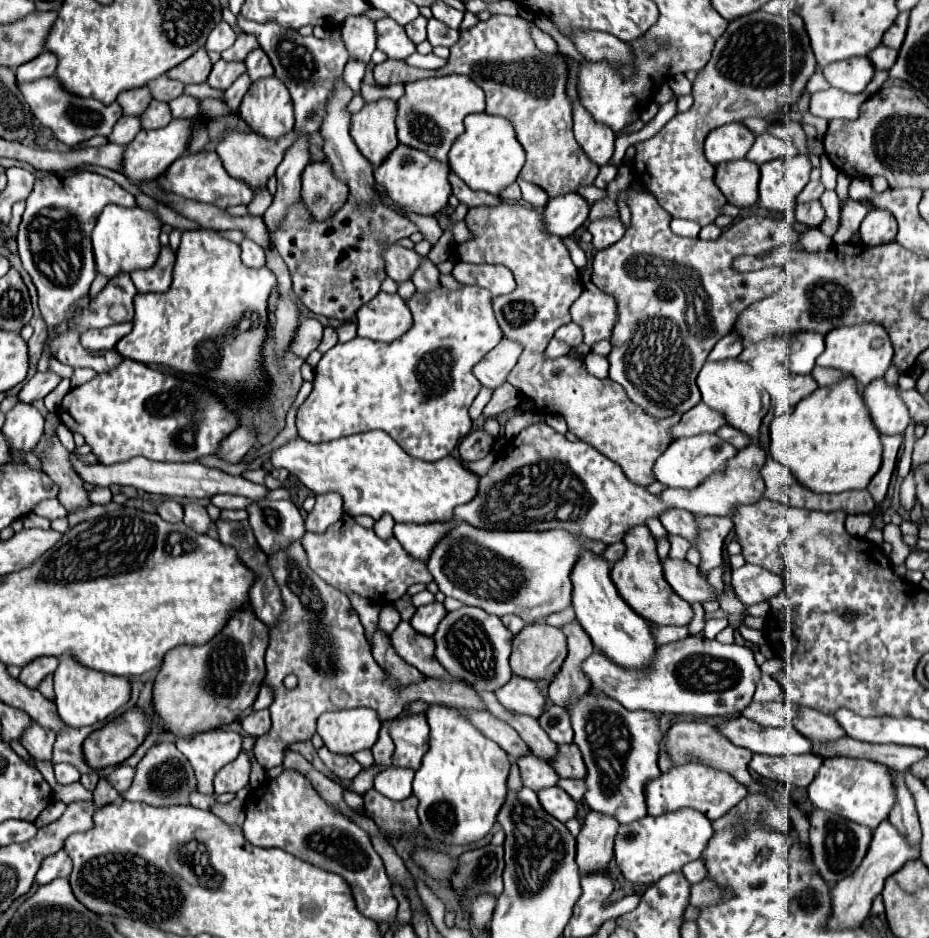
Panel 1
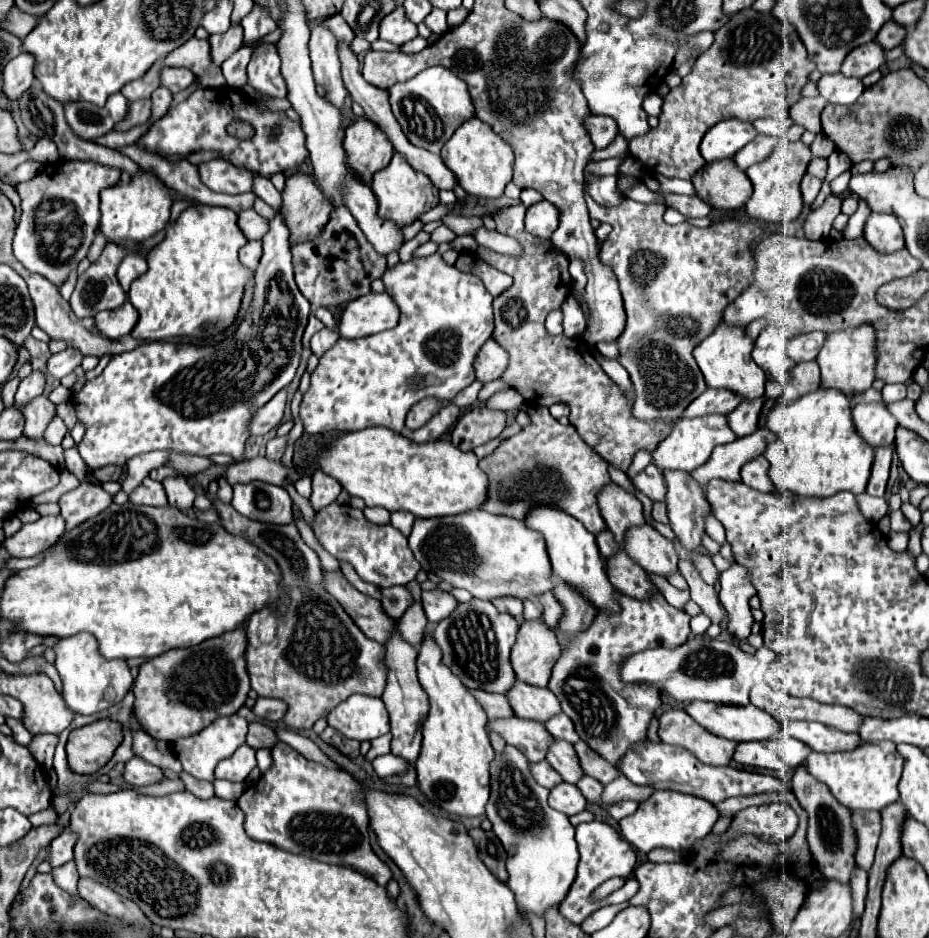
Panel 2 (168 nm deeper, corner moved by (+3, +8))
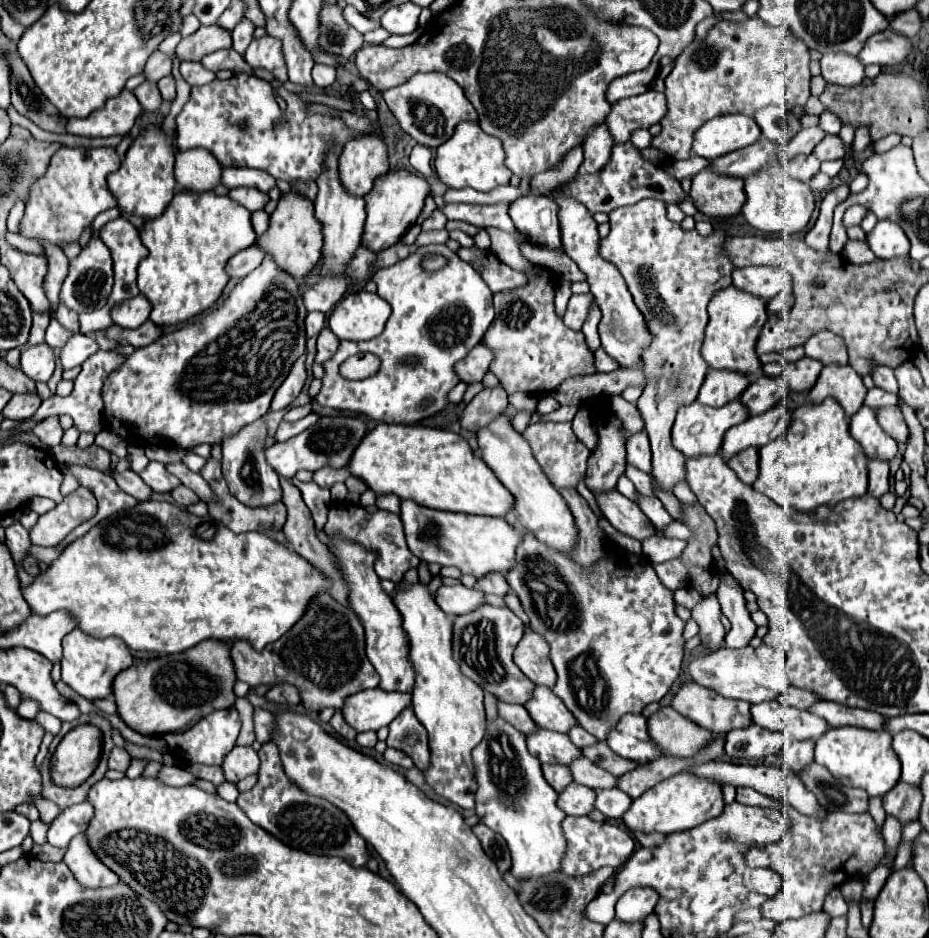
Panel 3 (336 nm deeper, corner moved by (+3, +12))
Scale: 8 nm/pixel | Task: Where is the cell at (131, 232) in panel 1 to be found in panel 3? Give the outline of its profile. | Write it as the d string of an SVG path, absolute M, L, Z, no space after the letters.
M149 124L141 130L141 134L133 140L131 148L127 150L121 168L107 176L111 192L117 196L117 206L123 212L137 214L141 218L157 218L163 214L171 198L175 196L175 178L173 178L173 146L175 138L161 130L161 126Z

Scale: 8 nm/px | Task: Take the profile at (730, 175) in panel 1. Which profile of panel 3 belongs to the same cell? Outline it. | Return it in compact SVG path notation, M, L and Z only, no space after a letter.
M707 168L693 176L689 196L695 208L711 218L735 216L745 204L743 180L735 180L731 176L715 176Z

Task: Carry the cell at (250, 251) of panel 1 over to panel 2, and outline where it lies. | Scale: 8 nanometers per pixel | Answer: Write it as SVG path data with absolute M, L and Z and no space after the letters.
M249 240L241 250L239 250L239 260L243 266L255 270L257 264L259 264L259 258L261 258L261 244L259 240Z

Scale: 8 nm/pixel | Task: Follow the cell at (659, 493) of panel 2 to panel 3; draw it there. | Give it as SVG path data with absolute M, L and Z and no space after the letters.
M645 430L633 434L627 440L627 462L643 472L651 472L651 448Z

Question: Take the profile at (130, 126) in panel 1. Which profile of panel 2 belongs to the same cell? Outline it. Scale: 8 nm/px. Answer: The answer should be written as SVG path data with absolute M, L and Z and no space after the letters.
M149 100L133 102L133 104L129 106L127 116L115 126L115 130L127 132L127 130L131 130L131 128L135 128L135 126L139 126L139 124L145 124L145 122L149 120L149 116L151 116L151 102L149 102Z

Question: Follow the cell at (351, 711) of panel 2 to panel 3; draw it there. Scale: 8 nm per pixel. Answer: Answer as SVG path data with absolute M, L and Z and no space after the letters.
M369 688L345 700L343 716L351 728L357 732L367 732L389 726L407 706L411 706L411 694L407 692Z

